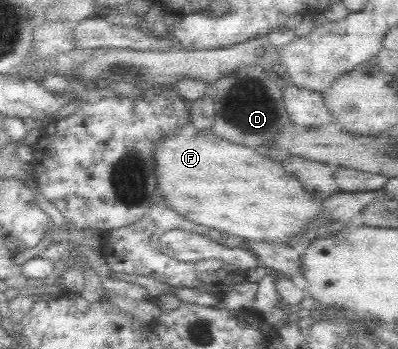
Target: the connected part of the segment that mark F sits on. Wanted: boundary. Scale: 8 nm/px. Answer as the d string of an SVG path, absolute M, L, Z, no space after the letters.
M187 119L187 125L179 125L179 131L163 135L163 141L155 145L155 177L157 190L169 209L177 211L179 215L195 221L197 225L211 227L229 235L237 235L249 241L283 241L285 237L299 233L309 225L321 209L321 201L315 199L301 183L287 175L277 161L271 161L256 149L247 145L226 141L213 134L212 129L197 131L195 125Z

